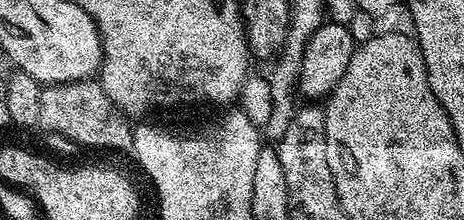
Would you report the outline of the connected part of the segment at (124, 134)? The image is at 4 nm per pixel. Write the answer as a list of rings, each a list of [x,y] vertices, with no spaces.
[[[96,80],[68,81],[62,85],[46,85],[39,95],[39,121],[40,128],[45,128],[49,133],[58,133],[77,145],[86,145],[89,149],[125,149],[132,150],[133,147],[133,125],[130,118],[122,113],[107,91]]]

